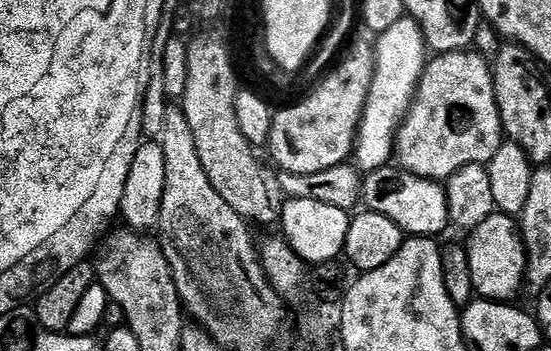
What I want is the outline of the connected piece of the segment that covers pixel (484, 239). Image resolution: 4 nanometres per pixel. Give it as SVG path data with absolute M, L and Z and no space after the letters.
M494 213L477 229L472 230L470 241L467 241L469 262L471 263L471 279L473 291L478 298L486 301L514 300L513 296L527 281L525 269L525 243L521 240L518 222L510 214Z

